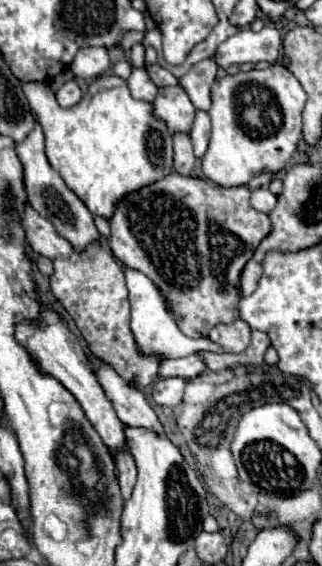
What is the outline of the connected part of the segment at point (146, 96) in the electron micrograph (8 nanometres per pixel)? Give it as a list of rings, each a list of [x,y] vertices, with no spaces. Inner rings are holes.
[[[133,69],[131,77],[127,79],[127,85],[129,85],[129,91],[133,93],[133,97],[137,97],[139,101],[149,101],[151,103],[157,95],[157,87],[149,79],[145,69]]]

